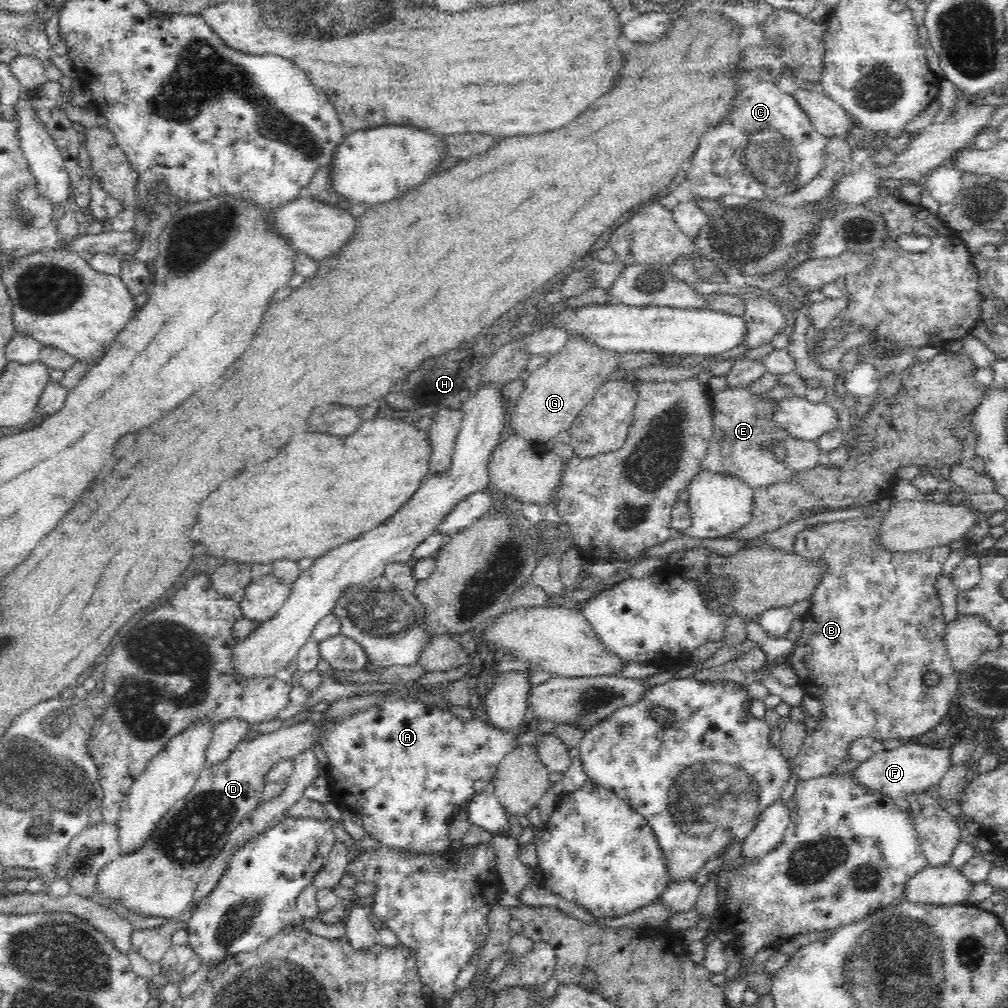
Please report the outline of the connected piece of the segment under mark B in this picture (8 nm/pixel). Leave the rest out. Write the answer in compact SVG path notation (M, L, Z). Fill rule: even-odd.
M864 516L864 517L858 517L858 518L851 518L848 520L841 520L826 524L819 524L813 527L810 527L809 529L802 530L798 536L796 536L796 541L793 546L793 551L798 552L800 555L803 555L805 558L815 558L815 559L824 559L825 562L828 563L828 567L830 567L830 570L828 570L827 573L824 574L824 578L822 578L822 584L818 586L818 590L816 590L816 594L810 598L810 607L805 612L805 614L802 616L803 619L803 628L800 636L796 638L796 646L794 646L794 652L790 653L787 658L787 662L790 663L790 666L795 670L798 678L797 684L800 685L808 695L812 695L816 698L818 698L822 704L822 710L820 714L820 718L818 721L818 725L816 727L816 730L806 737L806 740L804 740L800 752L792 759L793 763L793 771L796 776L798 776L800 781L803 780L810 780L811 778L818 778L823 774L828 774L832 771L834 766L840 766L840 764L844 764L844 762L847 761L846 756L848 756L848 750L850 749L850 744L855 741L856 738L864 738L864 737L872 737L876 738L878 740L892 740L892 739L899 739L901 741L908 741L910 740L910 736L920 736L920 734L924 734L924 732L928 732L928 730L932 730L936 724L940 724L942 720L944 720L944 716L948 714L948 708L950 708L950 704L952 704L952 698L956 696L956 690L958 690L958 672L953 667L952 661L950 660L950 657L948 656L947 650L945 649L945 644L943 641L943 636L945 633L946 628L946 620L944 619L944 612L942 612L941 609L941 599L937 597L937 591L936 588L934 588L934 585L936 583L936 580L940 574L942 574L942 564L946 562L948 559L951 549L949 546L936 546L933 548L926 548L924 550L912 550L912 551L890 551L888 550L882 543L882 537L880 537L880 523L874 521L872 516ZM926 674L936 674L938 676L938 684L932 684L932 687L930 690L926 690L924 687L924 684L922 684L922 680L924 680L924 676Z

